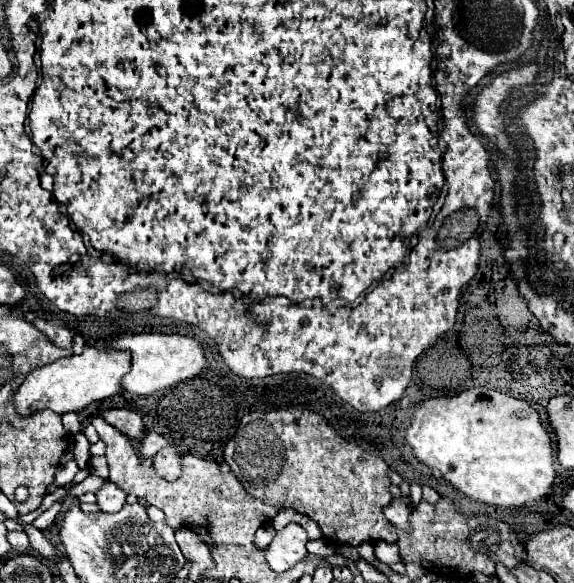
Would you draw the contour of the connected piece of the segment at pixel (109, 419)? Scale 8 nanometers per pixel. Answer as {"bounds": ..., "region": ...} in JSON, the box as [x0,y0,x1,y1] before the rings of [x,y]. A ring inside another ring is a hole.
{"bounds":[100,409,144,439],"region":[[[106,409],[106,411],[102,411],[100,417],[130,439],[138,439],[144,431],[140,415],[130,409]]]}

